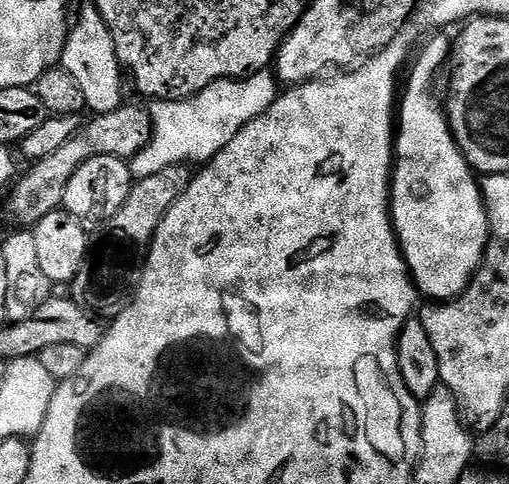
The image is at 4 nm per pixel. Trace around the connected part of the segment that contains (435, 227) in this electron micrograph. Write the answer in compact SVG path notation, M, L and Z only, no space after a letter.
M438 33L426 43L426 48L417 55L413 60L412 66L409 68L408 74L404 79L404 86L400 91L400 106L396 111L396 138L394 141L394 169L392 172L392 182L390 184L390 213L394 220L394 234L398 237L398 245L402 248L402 255L406 258L406 268L410 270L410 277L414 281L415 288L423 296L426 295L430 301L449 301L457 299L462 294L462 290L470 284L470 278L478 271L478 266L482 263L482 257L486 253L486 244L490 237L490 222L486 216L486 205L482 201L482 188L479 180L476 178L475 172L472 170L466 158L462 156L462 151L458 147L458 142L454 140L454 134L450 132L450 123L446 119L443 100L440 98L440 91L434 88L434 82L438 79L438 70L447 66L448 60L452 55L451 40L446 40L445 34Z

